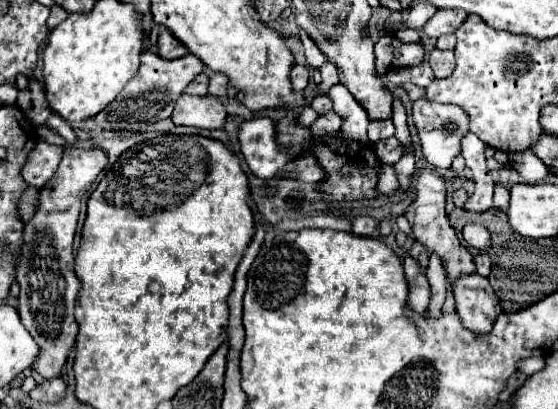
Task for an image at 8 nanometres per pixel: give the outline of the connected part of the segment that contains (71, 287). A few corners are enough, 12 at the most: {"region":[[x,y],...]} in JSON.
{"region":[[66,148],[24,228],[18,314],[62,376],[82,282],[72,244],[102,148]]}

